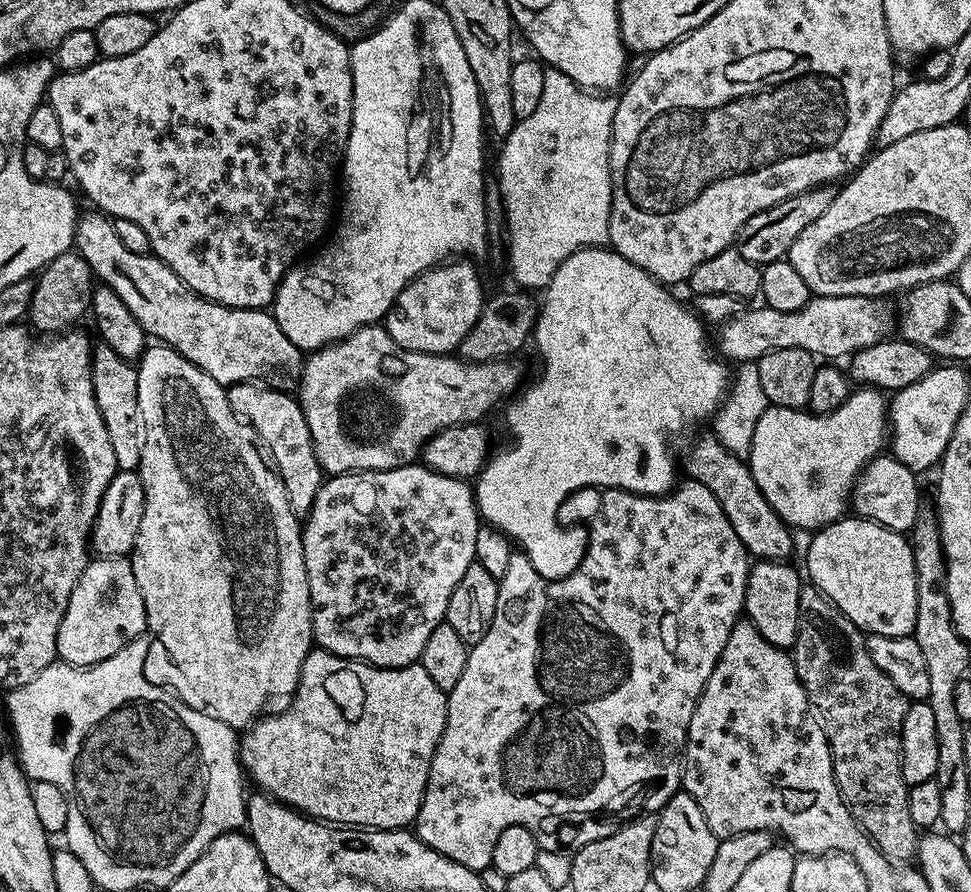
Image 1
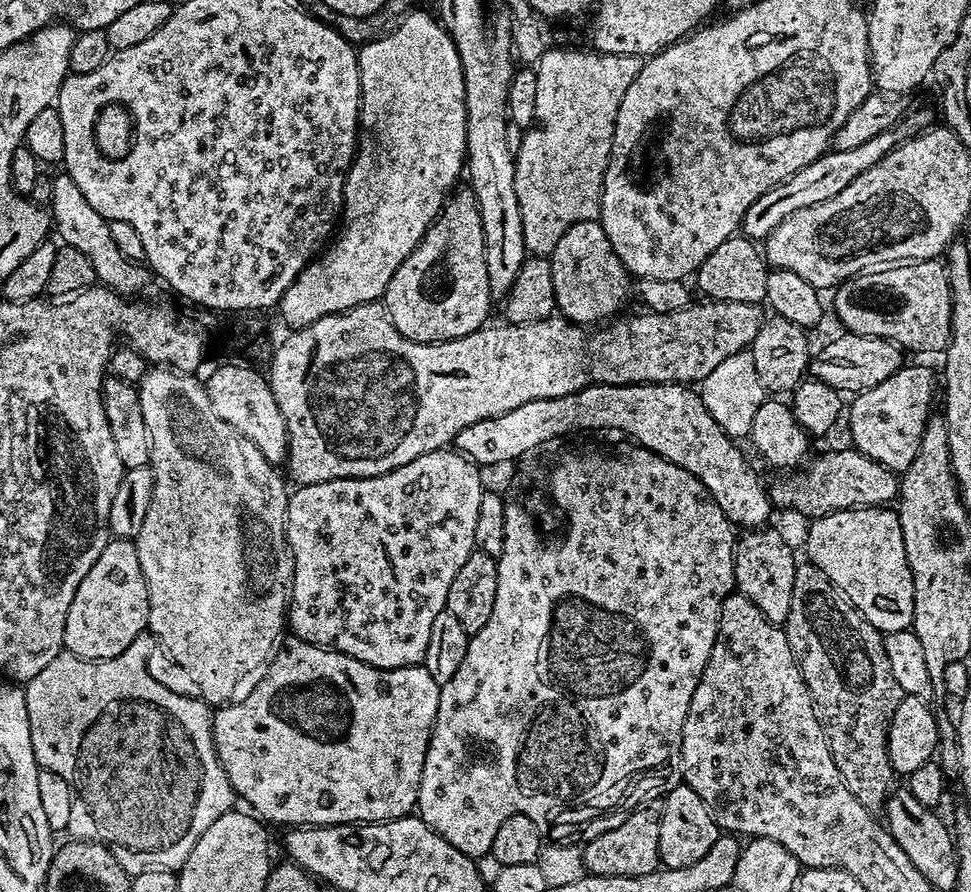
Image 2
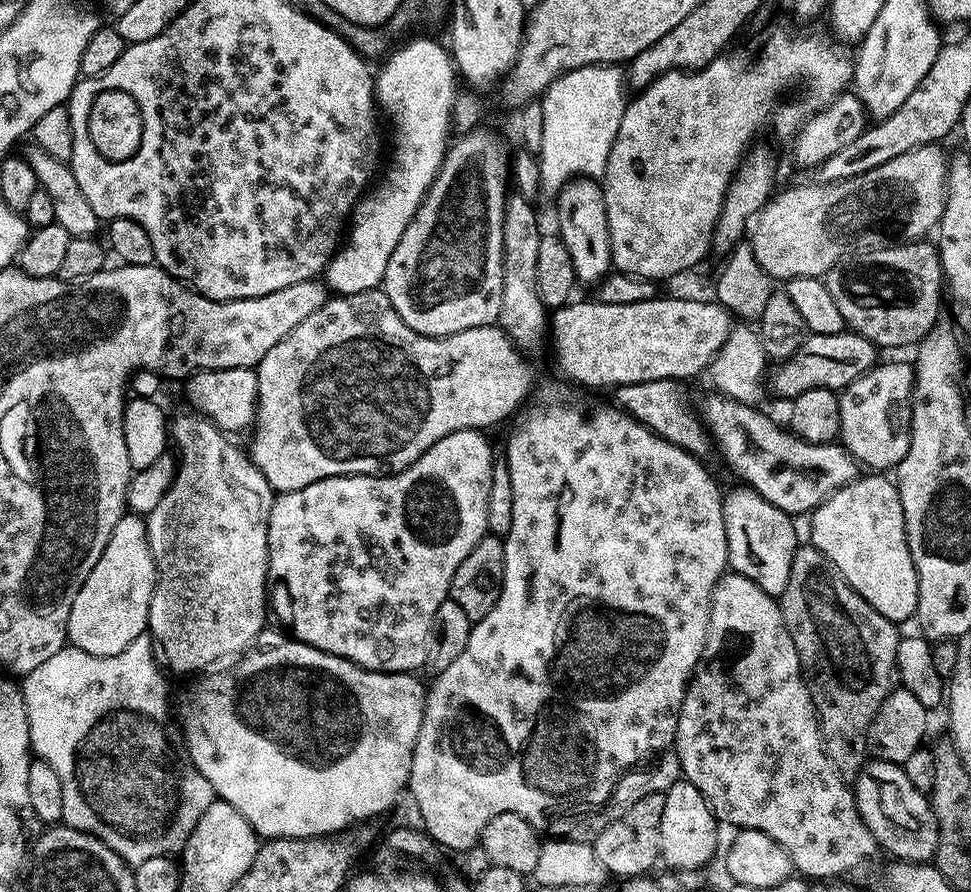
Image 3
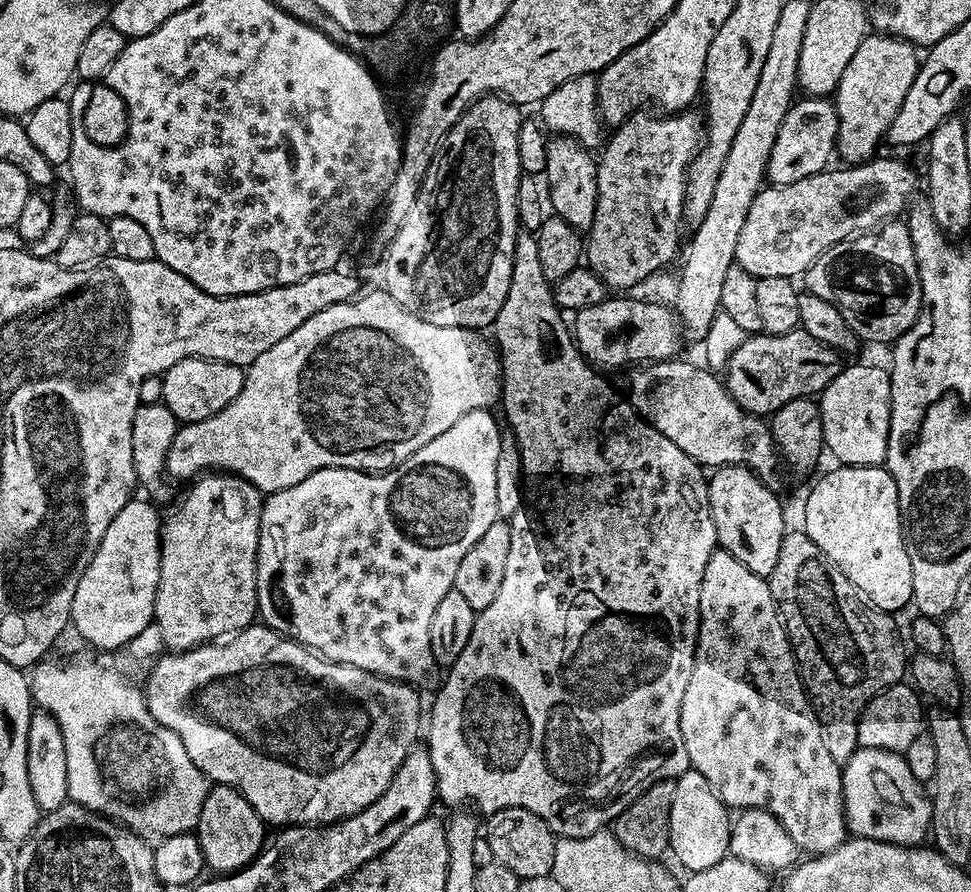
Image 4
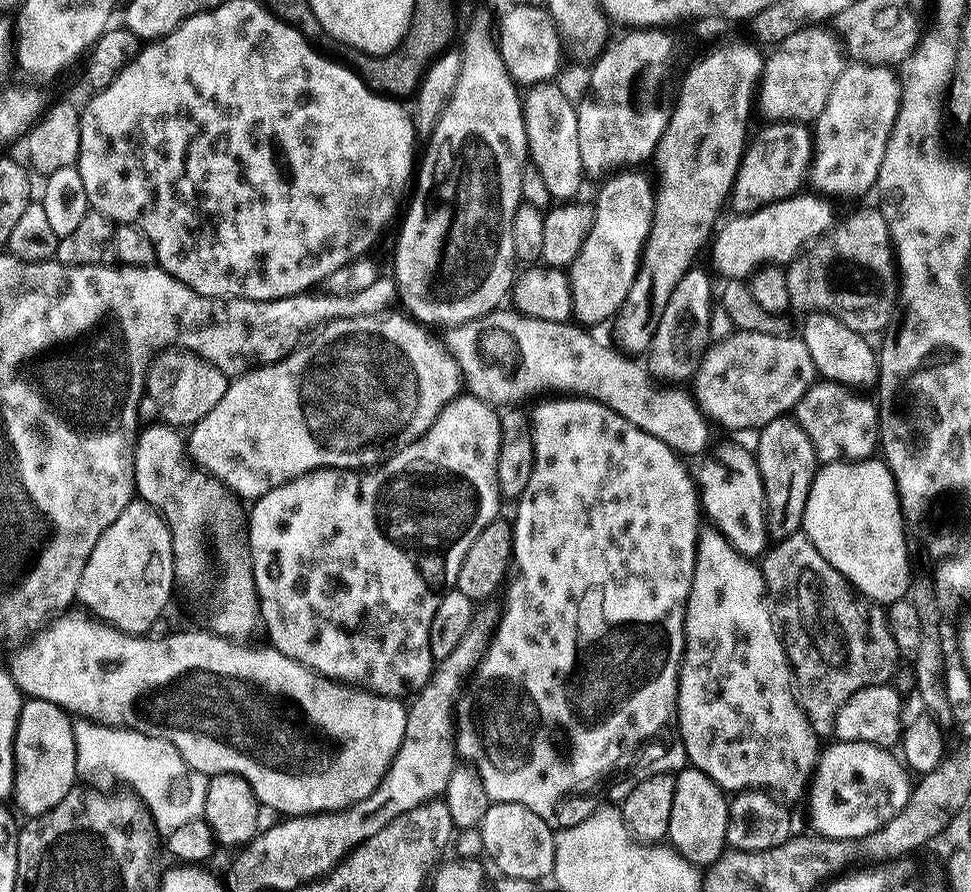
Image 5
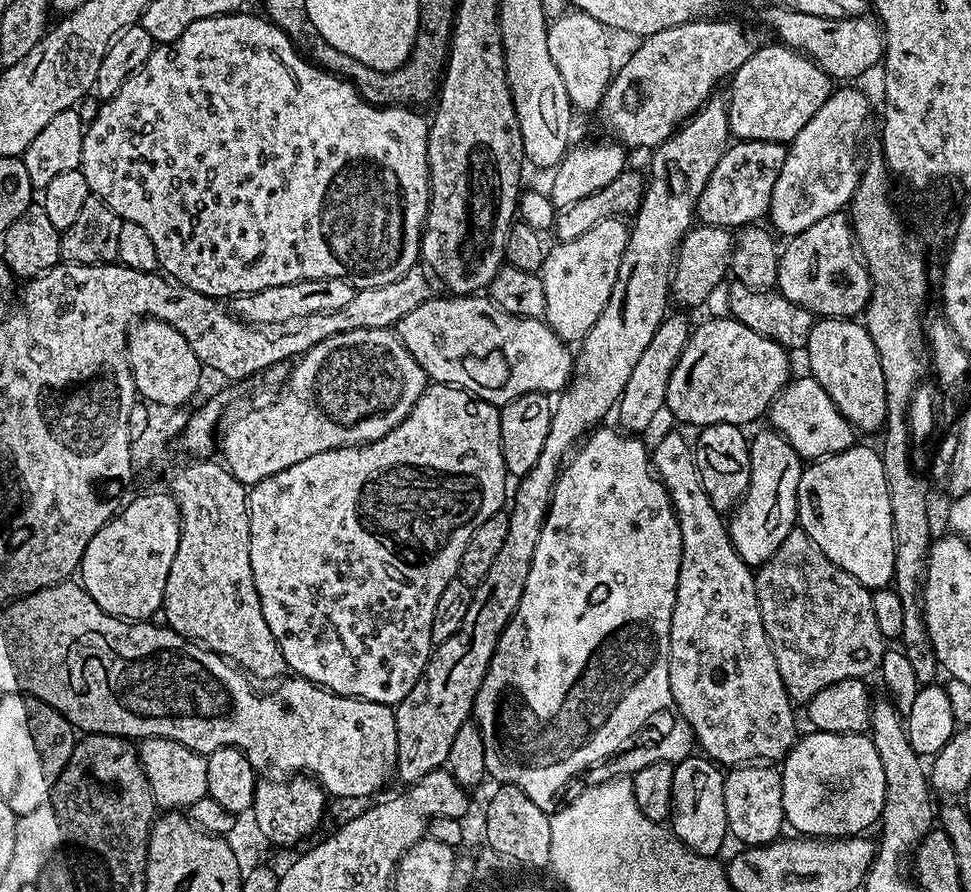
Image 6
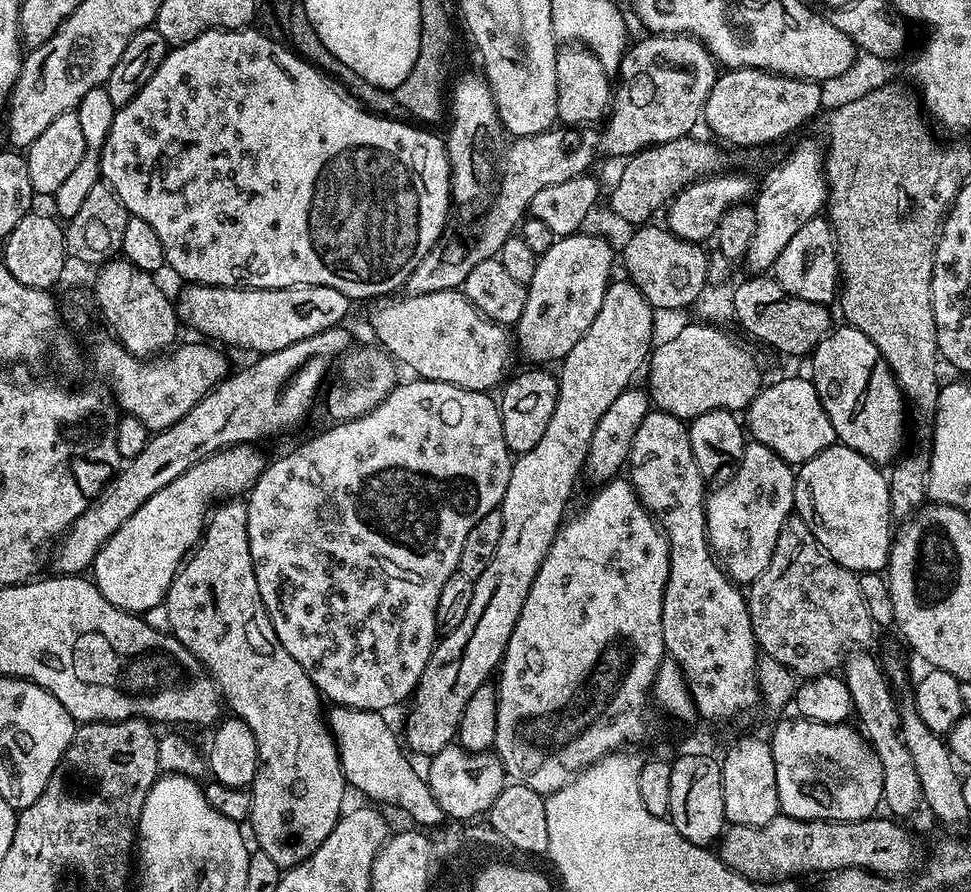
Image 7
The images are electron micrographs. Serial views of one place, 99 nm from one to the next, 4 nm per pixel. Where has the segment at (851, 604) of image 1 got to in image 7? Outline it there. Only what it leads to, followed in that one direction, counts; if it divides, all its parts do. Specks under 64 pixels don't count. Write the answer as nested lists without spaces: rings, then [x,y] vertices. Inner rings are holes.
[[[842,443],[831,444],[799,465],[794,486],[794,512],[812,527],[814,538],[834,558],[854,573],[883,573],[894,535],[888,476],[862,454]]]

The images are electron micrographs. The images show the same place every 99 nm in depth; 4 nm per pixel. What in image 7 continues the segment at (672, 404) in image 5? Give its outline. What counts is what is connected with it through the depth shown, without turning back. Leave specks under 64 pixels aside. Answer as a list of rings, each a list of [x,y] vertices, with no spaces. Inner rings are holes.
[[[457,289],[438,290],[437,293],[418,294],[417,296],[411,296],[409,294],[402,296],[401,300],[389,299],[387,302],[384,302],[389,302],[389,304],[382,305],[372,316],[372,332],[376,335],[375,343],[383,348],[384,351],[390,353],[393,360],[399,362],[403,367],[405,364],[406,367],[413,368],[413,370],[416,371],[413,373],[421,380],[437,380],[438,382],[453,384],[459,388],[469,388],[475,392],[491,393],[493,391],[492,388],[497,387],[496,389],[499,389],[501,385],[505,383],[506,377],[509,375],[508,363],[512,360],[512,352],[514,356],[514,344],[510,339],[509,329],[505,327],[505,325],[498,324],[495,320],[485,318],[485,316],[465,298],[463,291]]]

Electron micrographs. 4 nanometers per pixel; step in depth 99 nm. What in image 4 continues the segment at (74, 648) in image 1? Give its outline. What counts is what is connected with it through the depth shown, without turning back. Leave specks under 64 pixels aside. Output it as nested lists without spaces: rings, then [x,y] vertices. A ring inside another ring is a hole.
[[[133,498],[126,506],[122,506],[122,510],[118,510],[118,515],[114,518],[114,522],[110,522],[106,534],[102,534],[102,542],[90,566],[86,566],[86,574],[82,574],[78,582],[78,590],[74,590],[71,627],[73,629],[76,627],[77,634],[96,648],[123,649],[131,640],[138,638],[138,634],[142,634],[142,630],[146,630],[148,624],[153,623],[156,614],[162,516],[156,513],[155,503],[144,500]]]

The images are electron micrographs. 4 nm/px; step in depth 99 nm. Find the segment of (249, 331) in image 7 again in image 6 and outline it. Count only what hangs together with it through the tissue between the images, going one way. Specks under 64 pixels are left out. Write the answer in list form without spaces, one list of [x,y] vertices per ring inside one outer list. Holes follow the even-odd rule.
[[[345,279],[299,280],[293,284],[270,286],[266,290],[257,292],[245,292],[243,296],[237,296],[231,301],[230,308],[241,320],[250,324],[288,326],[293,322],[304,320],[310,314],[342,310],[342,306],[347,306],[350,303],[350,298],[354,298],[356,291],[357,289],[352,286],[352,281]]]

